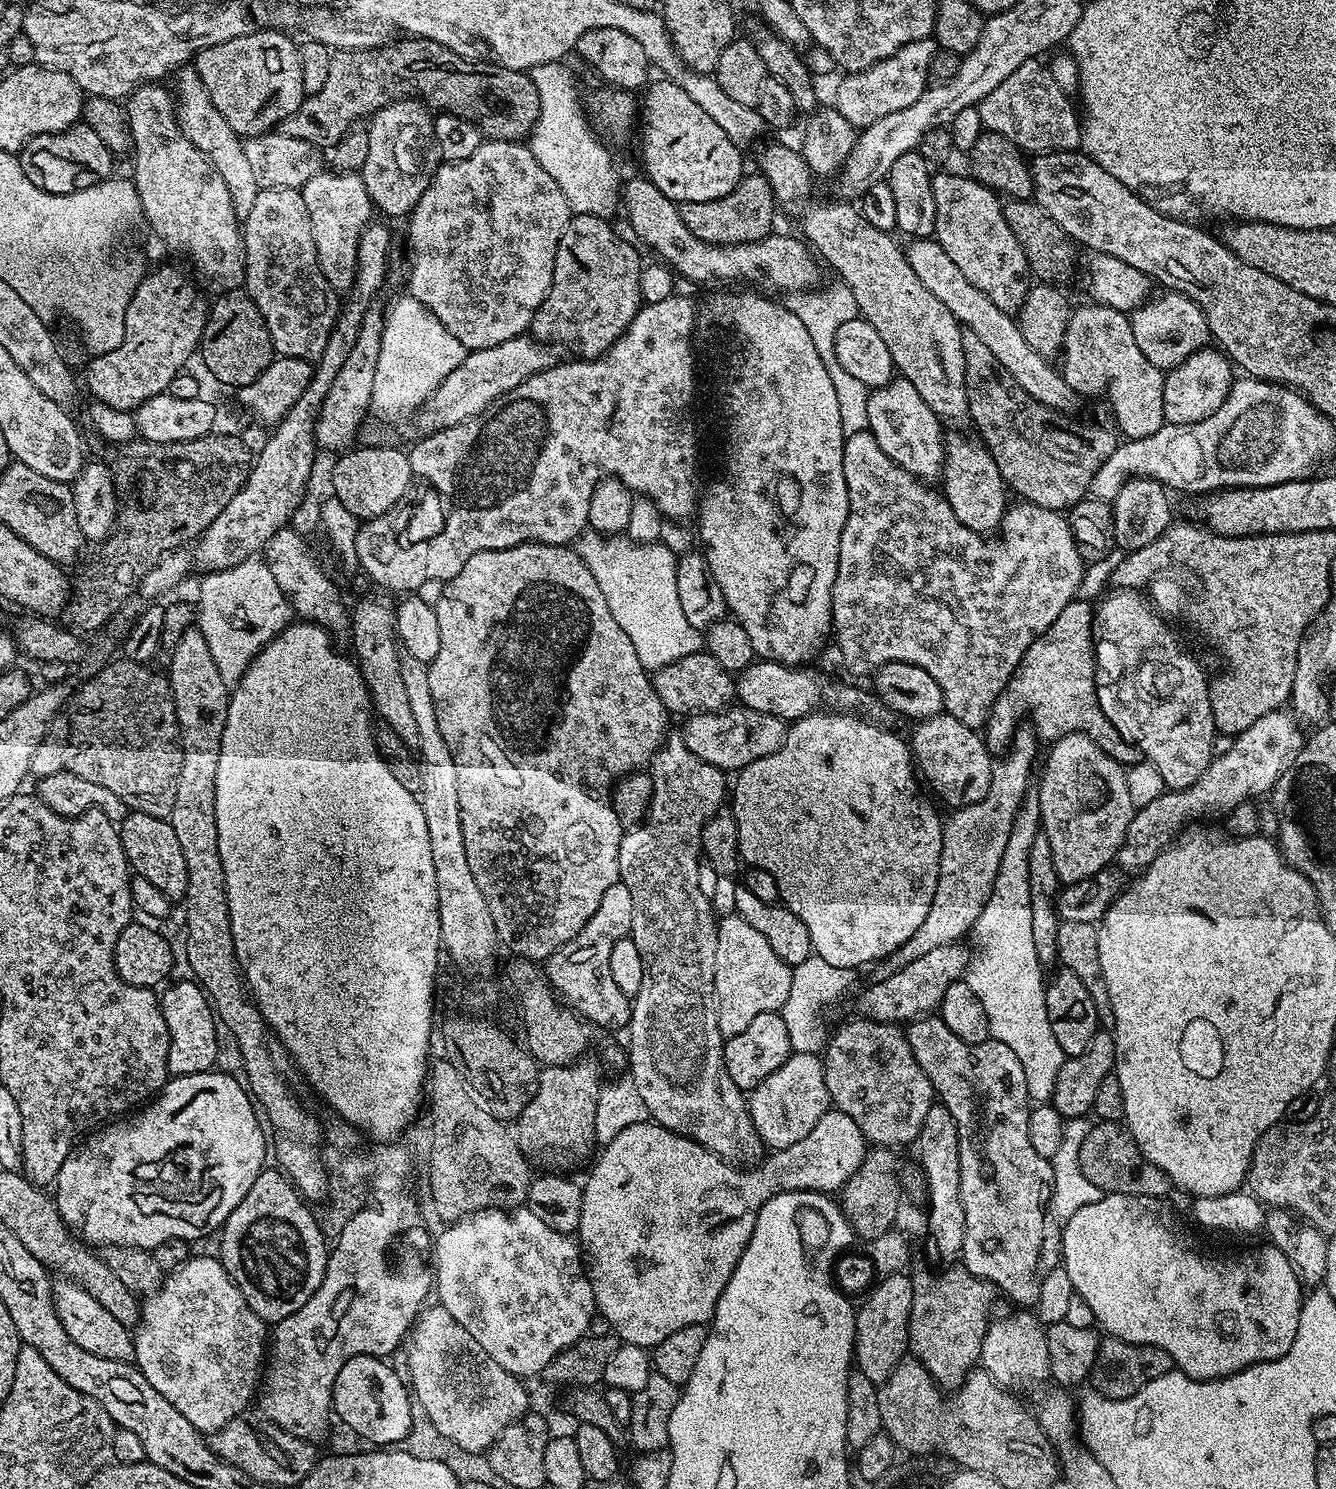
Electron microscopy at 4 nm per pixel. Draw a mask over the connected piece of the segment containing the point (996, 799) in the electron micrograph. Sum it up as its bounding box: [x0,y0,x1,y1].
[869,723,1040,983]

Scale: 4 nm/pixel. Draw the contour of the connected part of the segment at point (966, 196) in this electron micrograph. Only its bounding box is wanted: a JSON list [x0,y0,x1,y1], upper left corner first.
[932,174,1030,314]

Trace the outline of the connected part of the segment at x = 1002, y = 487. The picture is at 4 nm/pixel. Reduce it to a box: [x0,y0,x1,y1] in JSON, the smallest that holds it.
[942,435,1010,534]

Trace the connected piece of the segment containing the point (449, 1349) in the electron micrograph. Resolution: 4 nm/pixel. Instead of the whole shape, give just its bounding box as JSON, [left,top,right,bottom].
[406,1306,529,1453]

